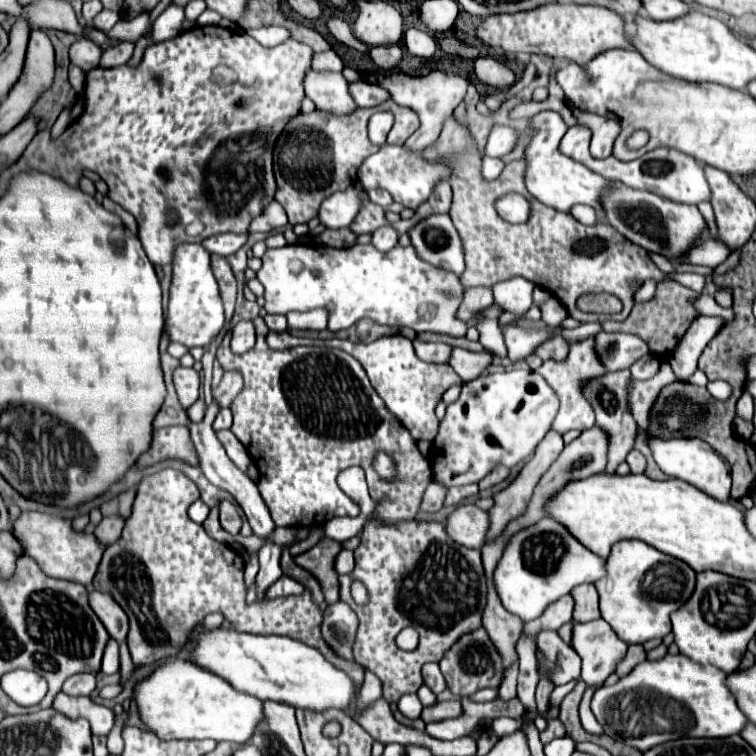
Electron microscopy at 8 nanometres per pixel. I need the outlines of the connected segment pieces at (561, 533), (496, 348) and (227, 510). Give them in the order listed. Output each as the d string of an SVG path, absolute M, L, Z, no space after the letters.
M541 518L529 528L515 532L505 544L505 552L493 572L497 596L507 612L519 616L523 622L539 618L539 614L557 598L569 594L575 586L595 582L605 576L605 560L585 550L559 522Z
M491 306L491 308L483 310L483 314L485 314L485 320L481 320L477 324L477 328L481 332L481 344L493 356L505 358L507 356L507 346L503 344L503 334L501 334L499 322L497 322L497 318L499 318L501 312L495 306Z
M223 500L223 502L219 504L219 522L221 522L223 530L227 530L229 534L233 534L233 536L237 536L237 534L239 534L239 530L241 530L241 524L243 524L243 522L241 522L239 514L235 512L233 502Z

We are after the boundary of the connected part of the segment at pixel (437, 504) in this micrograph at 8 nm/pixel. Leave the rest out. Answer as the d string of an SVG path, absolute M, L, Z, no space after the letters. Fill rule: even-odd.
M431 482L427 486L427 490L425 490L425 496L423 496L423 502L421 502L421 510L423 512L437 512L439 508L443 508L445 496L447 496L447 488L441 486L439 482Z

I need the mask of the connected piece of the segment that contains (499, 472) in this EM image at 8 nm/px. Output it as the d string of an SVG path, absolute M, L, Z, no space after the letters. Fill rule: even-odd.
M497 466L497 468L493 468L493 470L479 482L479 488L485 490L485 488L489 488L489 486L493 486L493 484L499 484L499 482L505 480L507 476L509 476L509 468Z

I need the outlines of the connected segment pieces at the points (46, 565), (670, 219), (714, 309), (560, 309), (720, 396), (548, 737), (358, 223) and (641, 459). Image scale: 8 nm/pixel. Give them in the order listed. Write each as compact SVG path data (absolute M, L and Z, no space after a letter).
M23 512L13 524L13 532L25 544L27 554L35 558L41 570L51 578L63 578L81 584L89 584L93 580L103 556L103 548L93 538L93 534L73 532L69 520L39 512Z
M609 180L607 190L601 194L601 206L605 212L605 220L619 234L623 234L633 244L667 258L687 252L691 248L691 242L705 230L705 220L697 206L679 204L645 190L629 188L619 180Z
M701 294L697 300L695 300L695 310L697 310L697 314L701 316L701 314L705 314L705 316L719 316L719 318L723 318L723 320L733 320L733 310L725 310L725 308L721 308L711 296L707 296L707 294Z
M549 298L549 302L541 306L541 312L543 312L543 322L549 326L559 326L567 318L567 310L565 306L561 306L557 298Z
M713 380L707 384L707 390L711 396L715 396L717 400L727 400L731 398L733 390L731 390L731 384L727 384L725 380Z
M551 720L549 726L547 726L547 730L541 732L541 742L547 744L547 742L551 742L553 738L561 738L561 736L565 736L565 730L563 730L561 722L559 722L559 720Z
M363 196L363 206L361 206L361 212L355 216L355 220L351 222L351 230L355 234L365 234L365 232L373 232L381 226L385 226L387 220L385 220L385 212L381 206L375 206L371 200L367 200Z
M631 450L631 452L629 452L629 456L627 456L627 464L631 466L631 472L633 472L633 474L641 474L641 472L645 472L645 466L647 466L645 456L643 456L639 450Z

